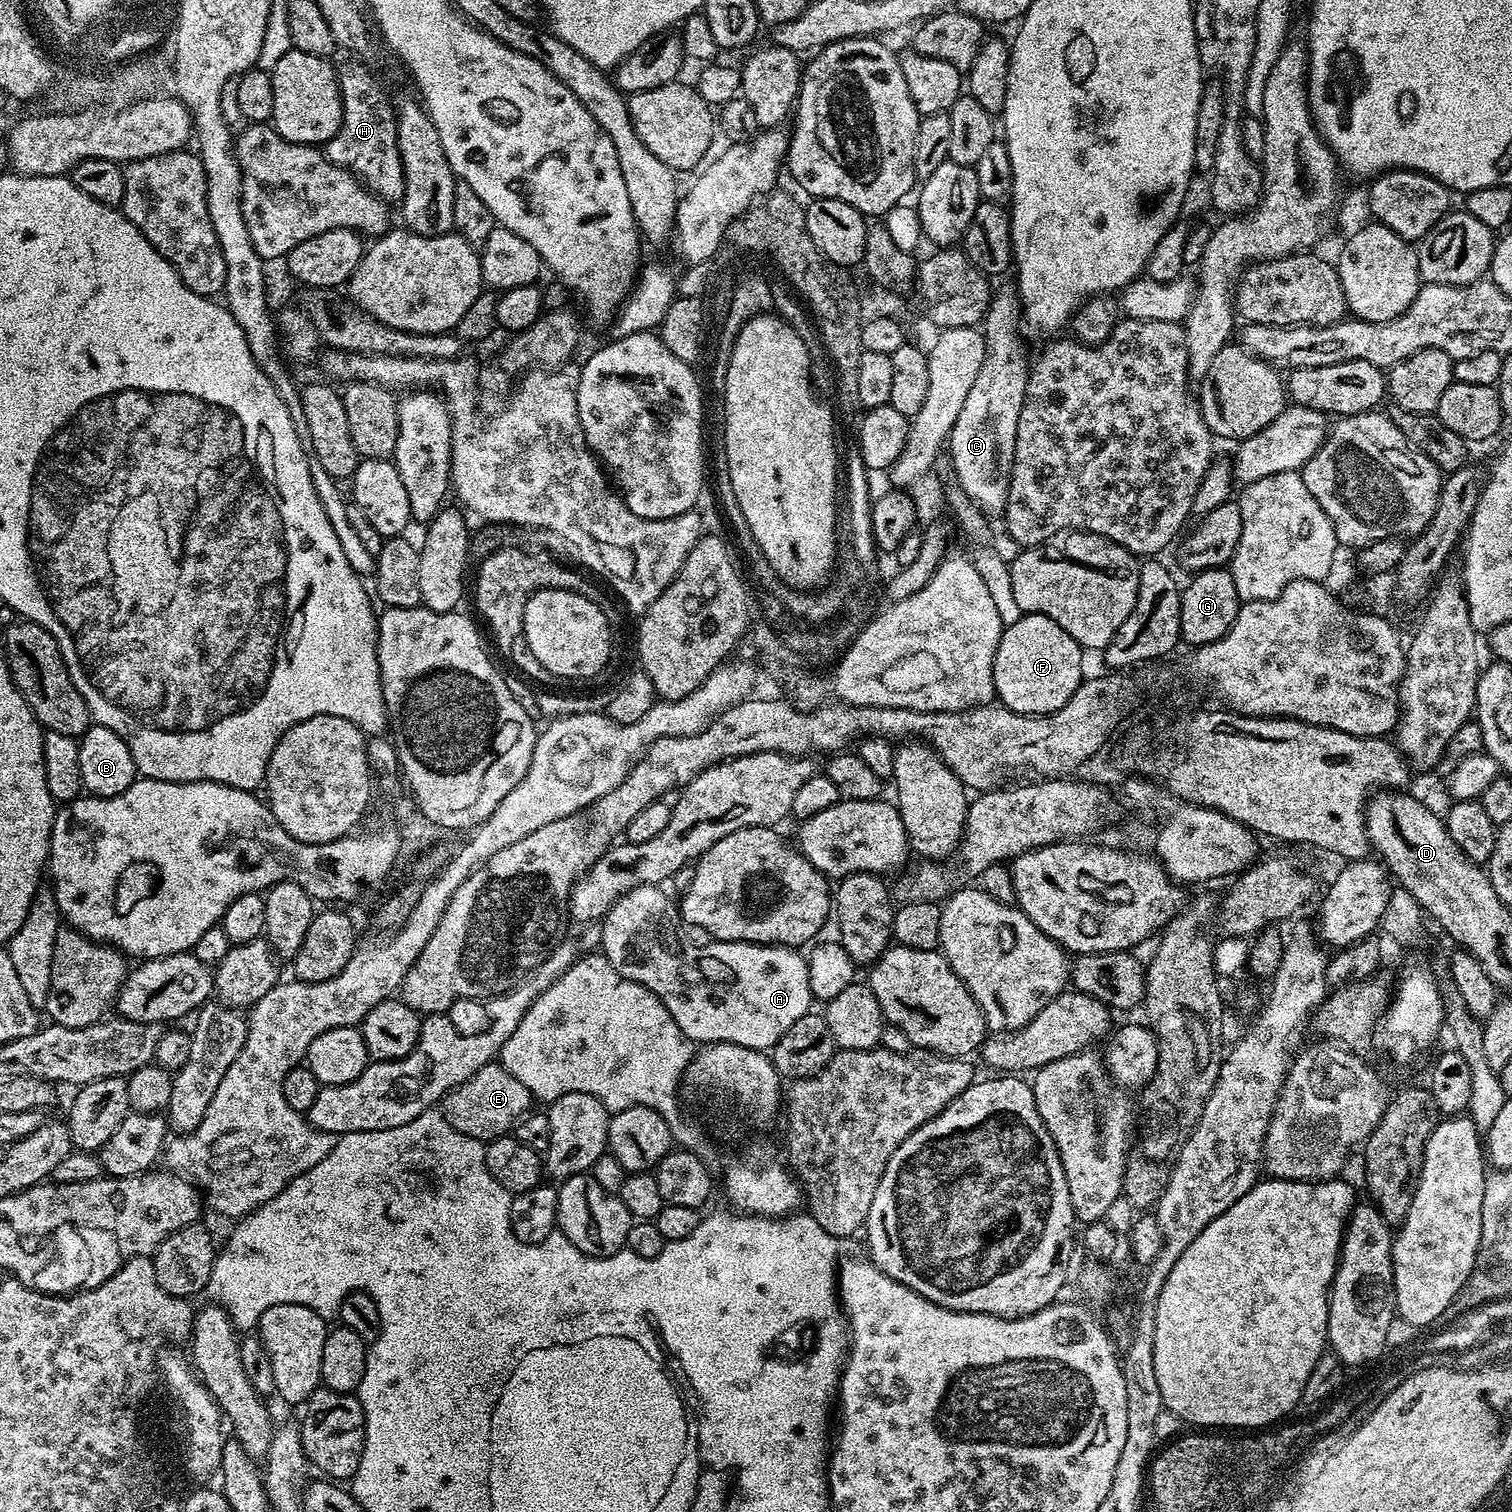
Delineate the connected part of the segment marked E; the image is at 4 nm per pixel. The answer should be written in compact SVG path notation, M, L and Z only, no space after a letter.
M493 1062L482 1066L466 1082L450 1090L442 1101L444 1120L462 1134L487 1142L497 1136L507 1136L523 1116L533 1111L534 1097L514 1074L510 1074L503 1064Z

